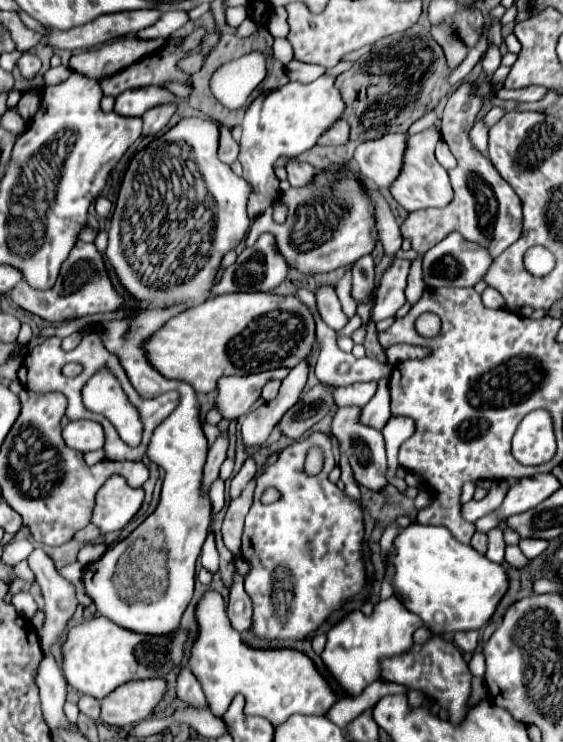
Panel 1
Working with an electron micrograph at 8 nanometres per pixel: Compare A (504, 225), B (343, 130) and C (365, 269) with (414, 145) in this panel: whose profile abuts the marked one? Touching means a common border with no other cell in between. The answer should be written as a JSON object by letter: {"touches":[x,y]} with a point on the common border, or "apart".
{"A":{"touches":[444,205]},"B":"apart","C":"apart"}

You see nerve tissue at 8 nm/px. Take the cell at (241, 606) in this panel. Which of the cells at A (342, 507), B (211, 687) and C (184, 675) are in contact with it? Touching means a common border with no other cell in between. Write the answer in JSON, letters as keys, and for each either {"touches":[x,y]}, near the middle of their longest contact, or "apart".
{"A":{"touches":[251,603]},"B":{"touches":[230,621]},"C":"apart"}

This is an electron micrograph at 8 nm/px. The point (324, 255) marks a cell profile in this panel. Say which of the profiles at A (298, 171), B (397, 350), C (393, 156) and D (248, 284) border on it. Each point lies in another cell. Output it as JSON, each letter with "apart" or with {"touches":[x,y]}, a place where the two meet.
{"A":{"touches":[305,184]},"B":"apart","C":{"touches":[361,173]},"D":{"touches":[275,245]}}

